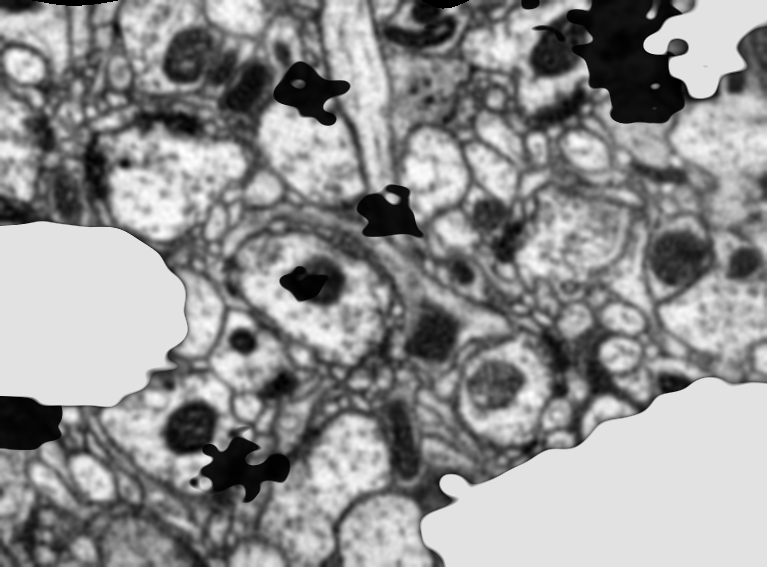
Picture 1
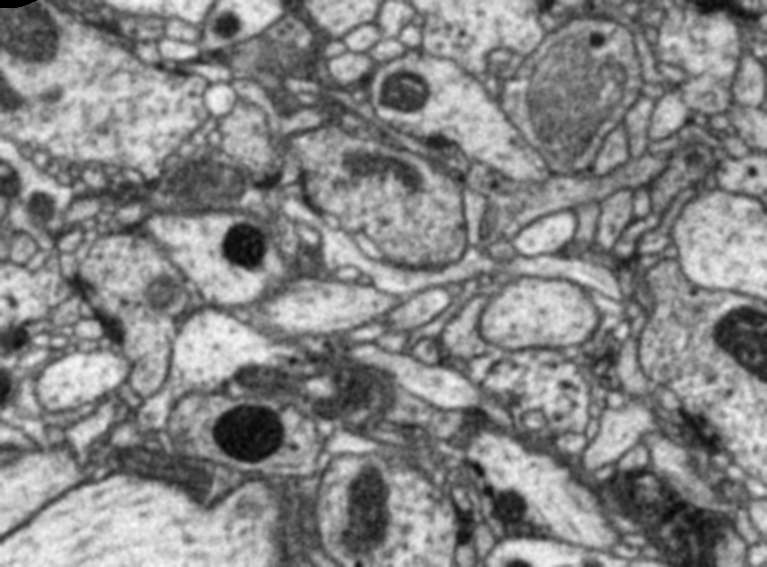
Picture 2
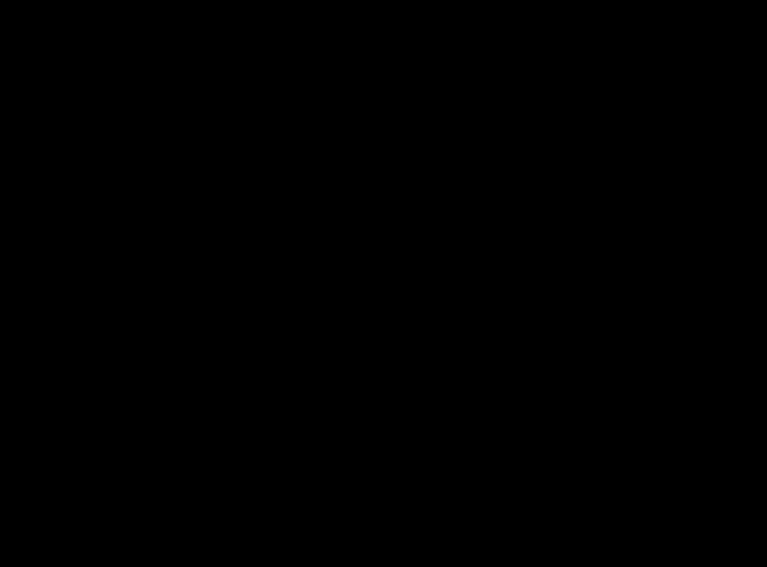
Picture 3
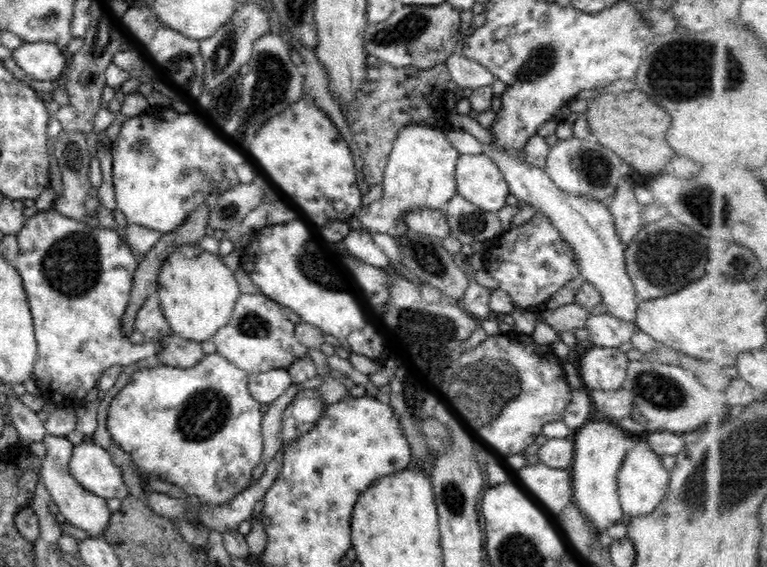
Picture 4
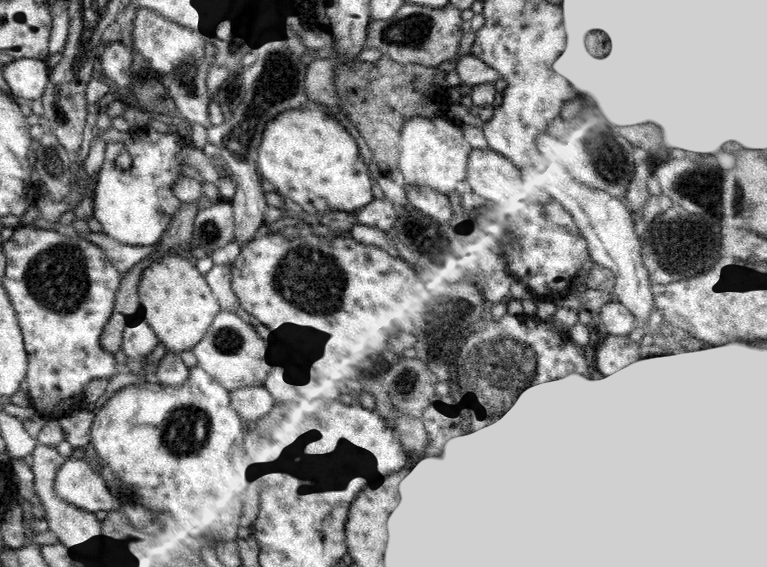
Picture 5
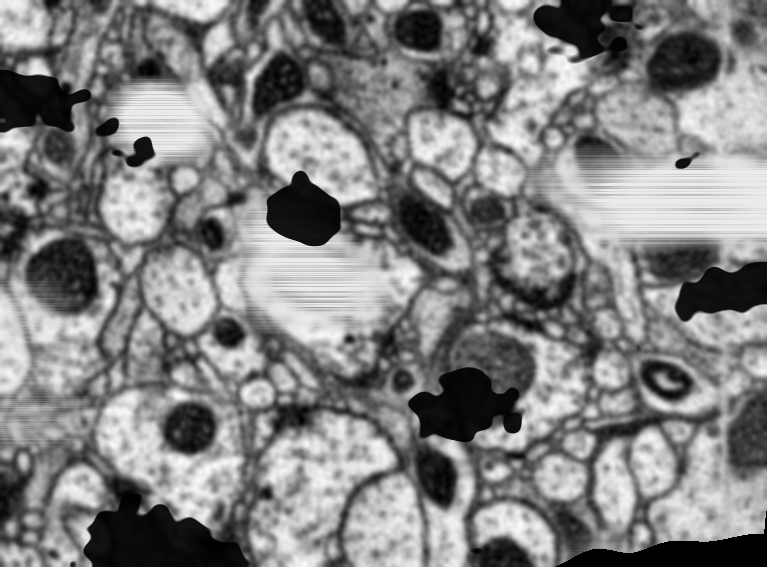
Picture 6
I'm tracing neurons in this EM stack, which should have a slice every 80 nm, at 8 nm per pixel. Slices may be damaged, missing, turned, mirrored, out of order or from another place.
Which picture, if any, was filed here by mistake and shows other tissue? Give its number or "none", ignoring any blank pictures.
2

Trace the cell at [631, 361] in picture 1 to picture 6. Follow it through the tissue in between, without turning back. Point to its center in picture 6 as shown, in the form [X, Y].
[611, 371]

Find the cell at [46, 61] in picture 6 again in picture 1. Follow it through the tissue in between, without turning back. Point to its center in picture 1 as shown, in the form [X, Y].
[24, 66]

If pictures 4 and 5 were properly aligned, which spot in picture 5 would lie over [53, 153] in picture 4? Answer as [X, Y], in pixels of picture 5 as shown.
[37, 168]

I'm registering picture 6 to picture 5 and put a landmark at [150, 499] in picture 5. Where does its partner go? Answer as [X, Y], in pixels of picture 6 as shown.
[155, 494]

